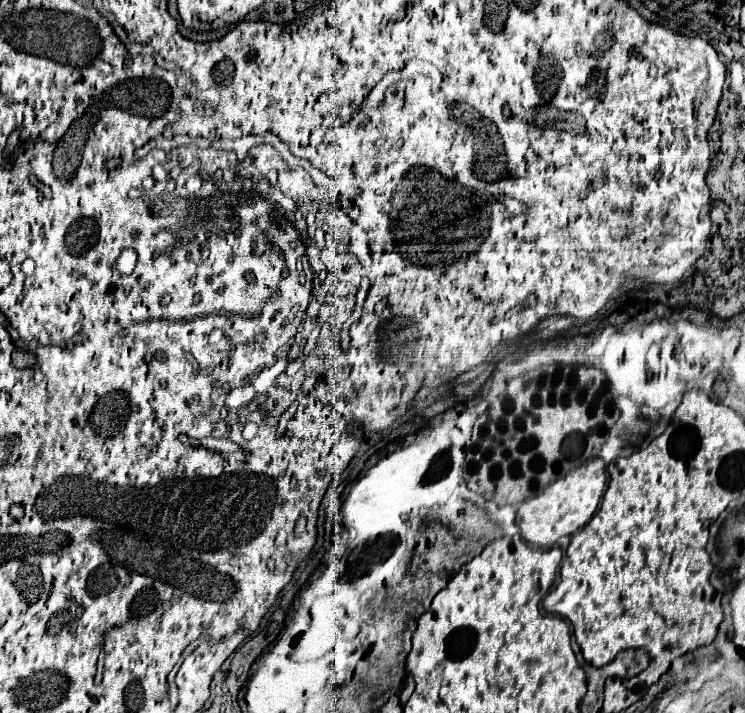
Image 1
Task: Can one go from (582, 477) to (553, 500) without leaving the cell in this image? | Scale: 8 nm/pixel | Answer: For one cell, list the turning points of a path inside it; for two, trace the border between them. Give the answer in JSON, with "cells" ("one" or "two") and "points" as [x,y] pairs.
{"cells":"one","points":[[569,493]]}

